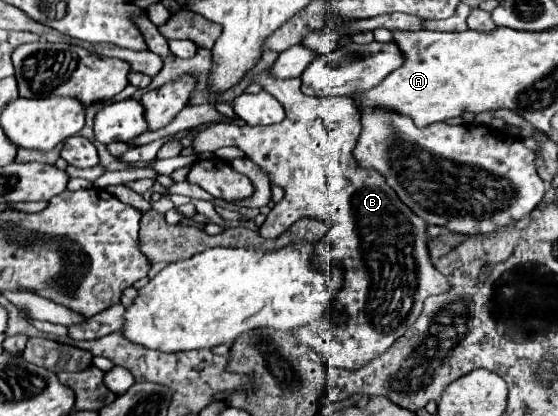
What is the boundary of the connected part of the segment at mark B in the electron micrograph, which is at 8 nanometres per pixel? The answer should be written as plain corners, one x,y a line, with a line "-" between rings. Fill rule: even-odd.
271,67
261,71
255,83
281,101
287,117
277,125
267,126
216,123
195,137
193,149
203,153
235,145
269,173
271,183
285,189
285,197
271,209
265,223
259,227
263,237
279,237
301,217
315,217
331,223
329,233
317,245
313,261
323,271
331,265
341,265
345,269
343,289
321,319
287,332
293,333
301,345
307,345
323,359
324,395
328,365
359,369
359,365
387,351
397,337
415,323
425,297
447,291
447,279
429,259
427,223
399,201
397,193
379,171
357,163
353,155
361,133
357,99
349,95
309,97
301,91
299,77
277,79
-
333,311
345,311
349,319
341,325
333,325
330,322
335,321
331,315

